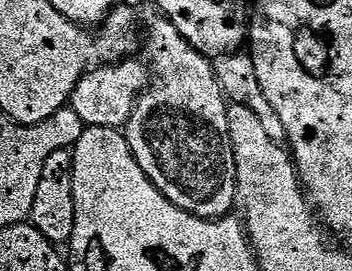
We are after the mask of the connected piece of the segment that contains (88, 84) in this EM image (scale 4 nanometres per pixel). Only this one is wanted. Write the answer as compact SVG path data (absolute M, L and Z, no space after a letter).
M124 58L118 62L92 67L83 75L81 82L77 82L69 107L86 127L122 129L126 125L140 96L147 91L153 79L151 69L144 61L142 64L139 60L131 59L135 58Z

